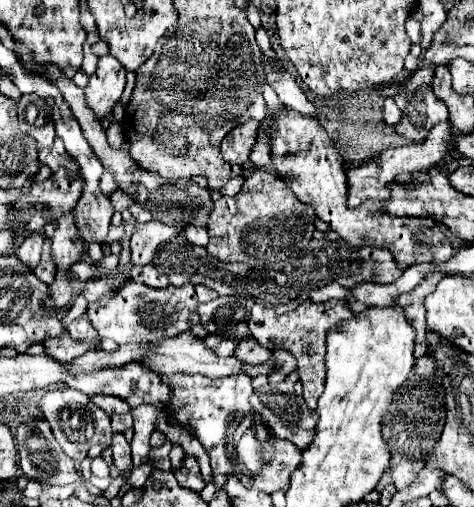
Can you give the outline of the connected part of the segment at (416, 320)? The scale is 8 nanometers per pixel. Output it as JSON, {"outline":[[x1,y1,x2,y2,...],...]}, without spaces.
{"outline":[[429,272,411,292,403,294,399,298,399,304,405,308,407,320,409,324,417,330,417,338,415,338,415,358,419,358,421,354,427,352,427,328,425,328,425,312,423,312,423,300,427,294,431,294,435,290,435,284,443,278,445,274,441,272]]}

